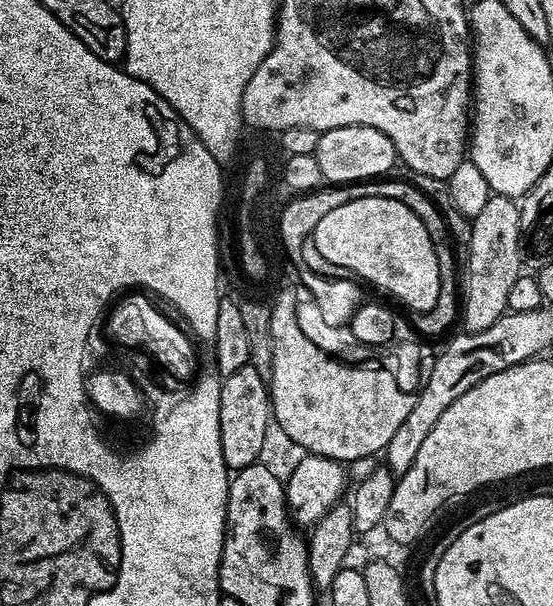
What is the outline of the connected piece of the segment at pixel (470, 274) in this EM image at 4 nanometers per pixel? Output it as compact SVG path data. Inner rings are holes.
M490 194L487 205L471 220L469 231L469 264L464 264L463 306L459 315L465 319L464 330L491 329L501 315L509 311L507 296L511 285L523 274L521 267L521 209L516 198Z

